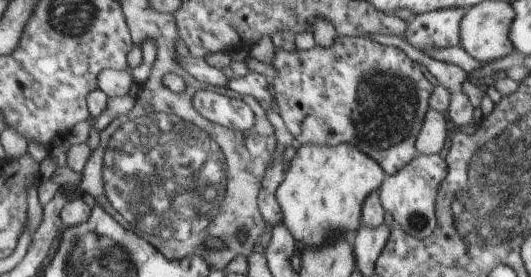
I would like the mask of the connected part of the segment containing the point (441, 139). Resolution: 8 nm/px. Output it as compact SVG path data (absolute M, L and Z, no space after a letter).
M429 109L424 118L423 128L416 138L416 149L420 154L436 155L443 151L447 137L447 121L437 110Z

